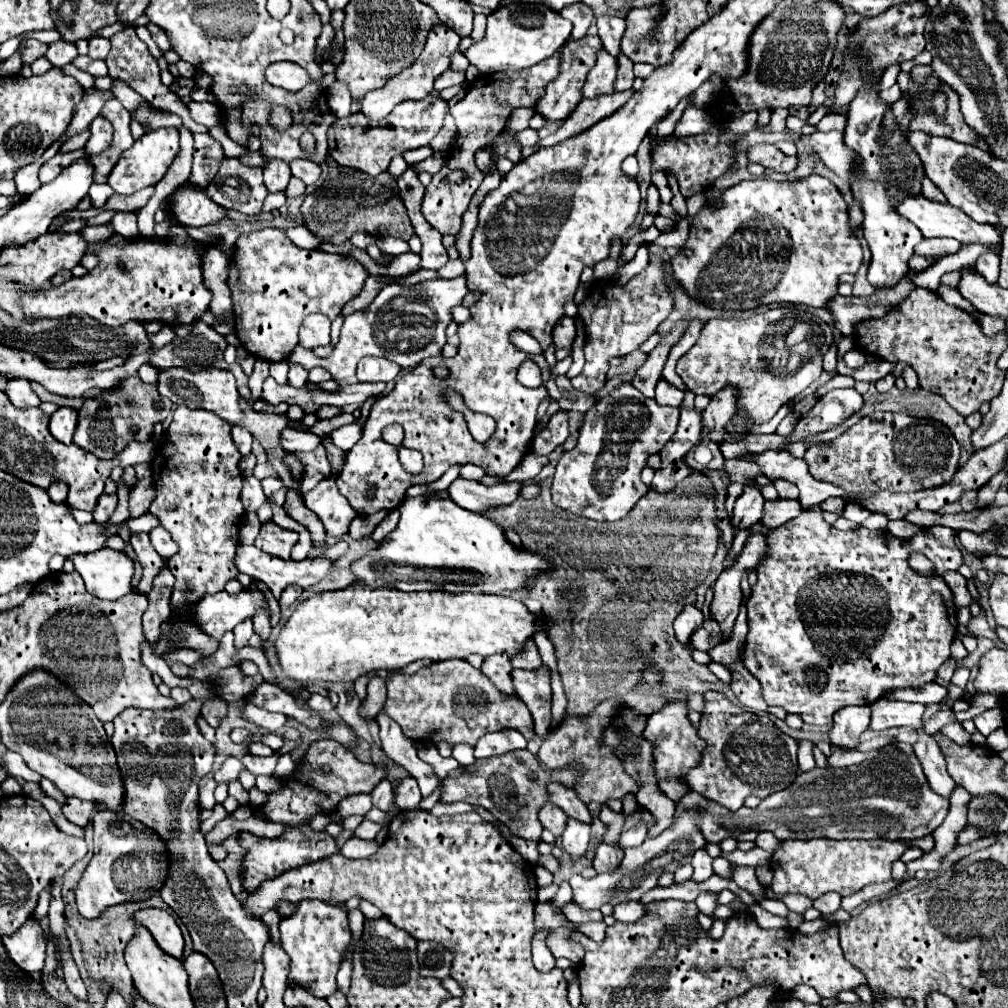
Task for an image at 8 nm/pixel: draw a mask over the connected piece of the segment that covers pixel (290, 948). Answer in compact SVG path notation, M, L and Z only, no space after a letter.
M303 900L295 914L283 918L279 924L281 930L281 944L285 952L291 956L291 974L289 978L309 984L309 992L317 998L327 998L337 990L335 974L341 962L341 950L349 942L349 924L347 912L343 908L329 906L321 900Z

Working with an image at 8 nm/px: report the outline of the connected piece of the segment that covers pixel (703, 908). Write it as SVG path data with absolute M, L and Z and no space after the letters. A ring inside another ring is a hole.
M701 892L699 900L695 900L701 914L713 914L717 908L717 892Z

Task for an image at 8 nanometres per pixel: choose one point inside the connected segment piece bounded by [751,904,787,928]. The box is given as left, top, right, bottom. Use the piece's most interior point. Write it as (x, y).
(765, 919)

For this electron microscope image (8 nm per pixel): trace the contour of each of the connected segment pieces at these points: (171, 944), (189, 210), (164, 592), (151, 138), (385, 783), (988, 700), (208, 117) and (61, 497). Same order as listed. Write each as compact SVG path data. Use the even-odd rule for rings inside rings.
M157 908L139 910L135 914L135 924L145 926L153 934L155 942L163 952L175 958L183 956L183 934L179 930L179 924L169 912Z
M187 186L179 188L171 198L171 212L181 224L187 224L191 228L201 228L213 222L219 222L227 216L225 208L219 208L205 192L191 190Z
M163 566L159 576L153 580L153 588L147 594L149 608L143 614L143 632L145 632L147 642L157 642L159 626L171 614L171 588L173 588L173 582L175 582L175 576L169 572L167 566Z
M177 128L151 130L141 140L135 140L135 144L121 154L121 158L111 170L107 182L117 194L129 196L129 194L145 188L149 184L159 182L165 176L165 172L171 166L171 162L177 156L177 152L179 152L179 130Z
M381 780L377 788L371 792L371 798L373 798L373 806L381 808L383 812L389 812L391 808L395 808L395 794L389 780Z
M976 692L973 695L973 702L971 702L969 710L955 714L955 720L957 720L957 722L972 720L975 716L981 714L981 712L995 707L1000 707L1002 704L1003 703L1000 703L1000 699L997 698L995 694Z
M189 102L189 110L193 120L203 126L217 126L221 120L219 106L213 102Z
M53 482L47 490L47 494L51 496L51 500L55 500L55 504L63 504L67 498L67 486L63 482Z

